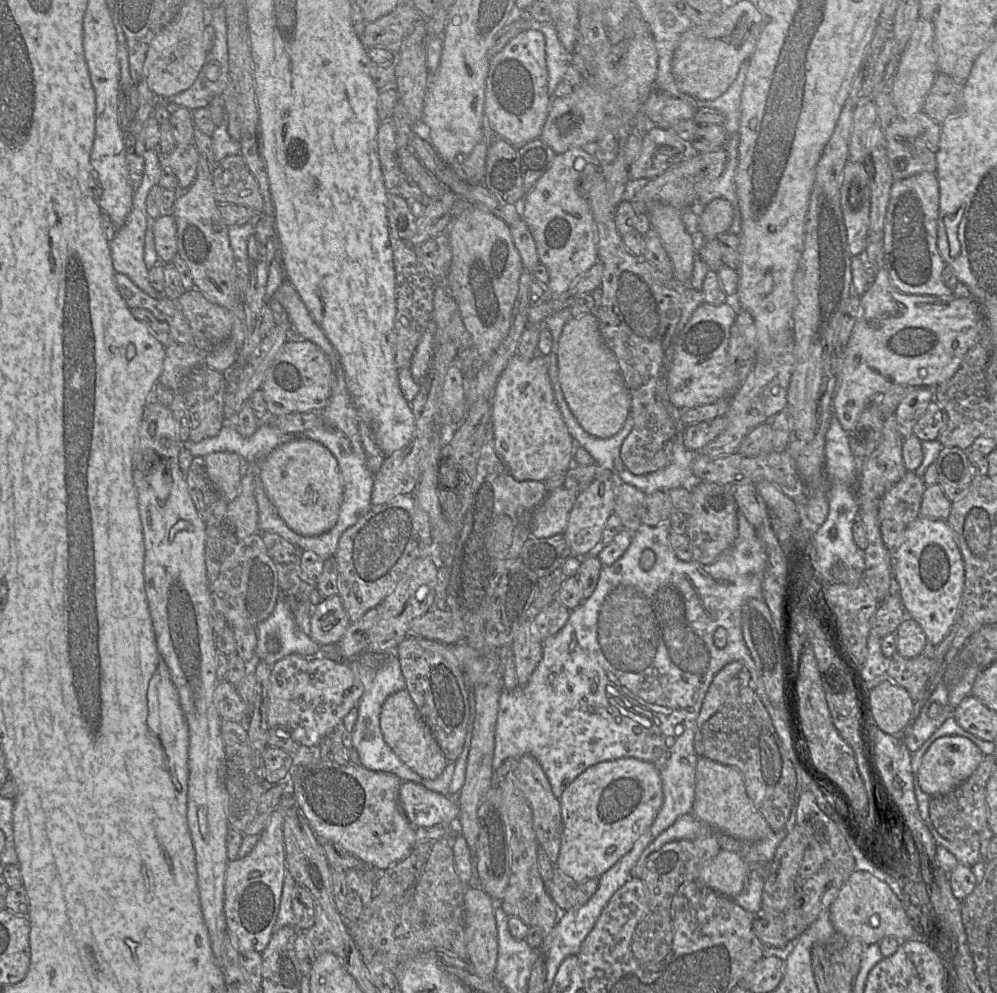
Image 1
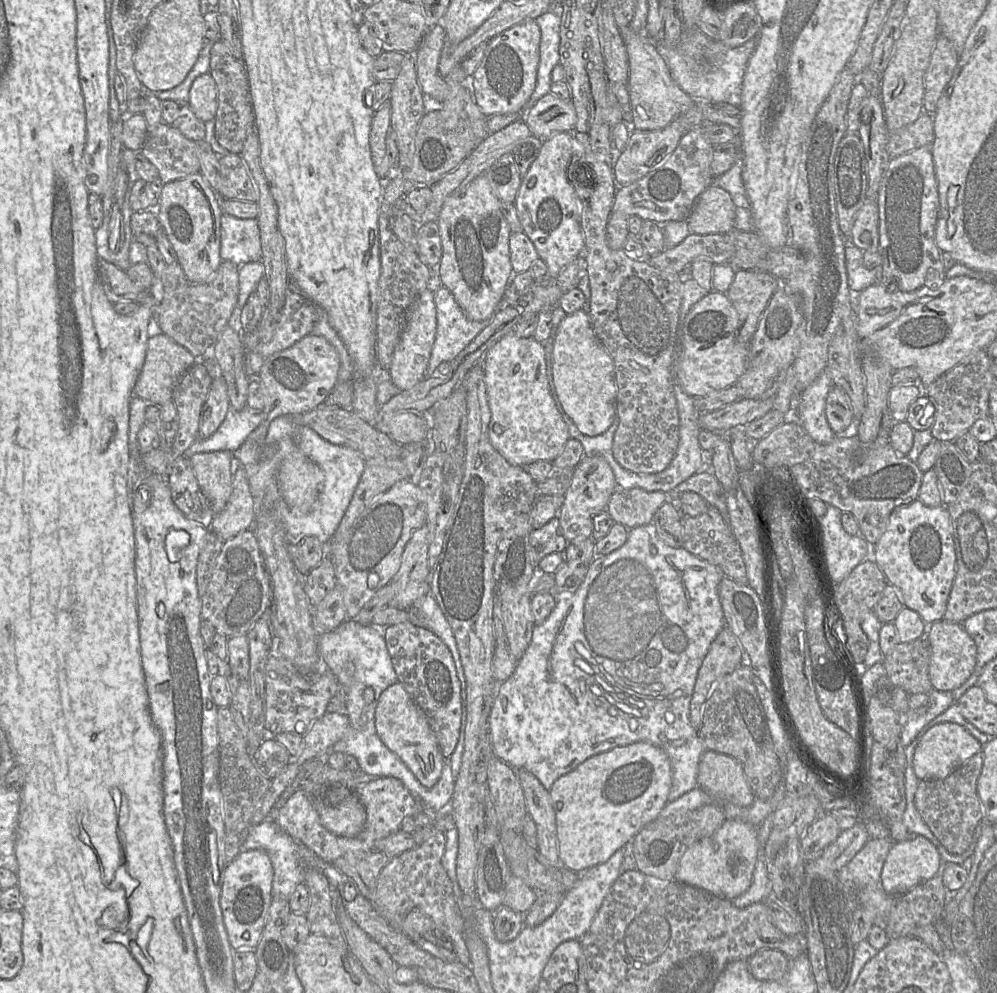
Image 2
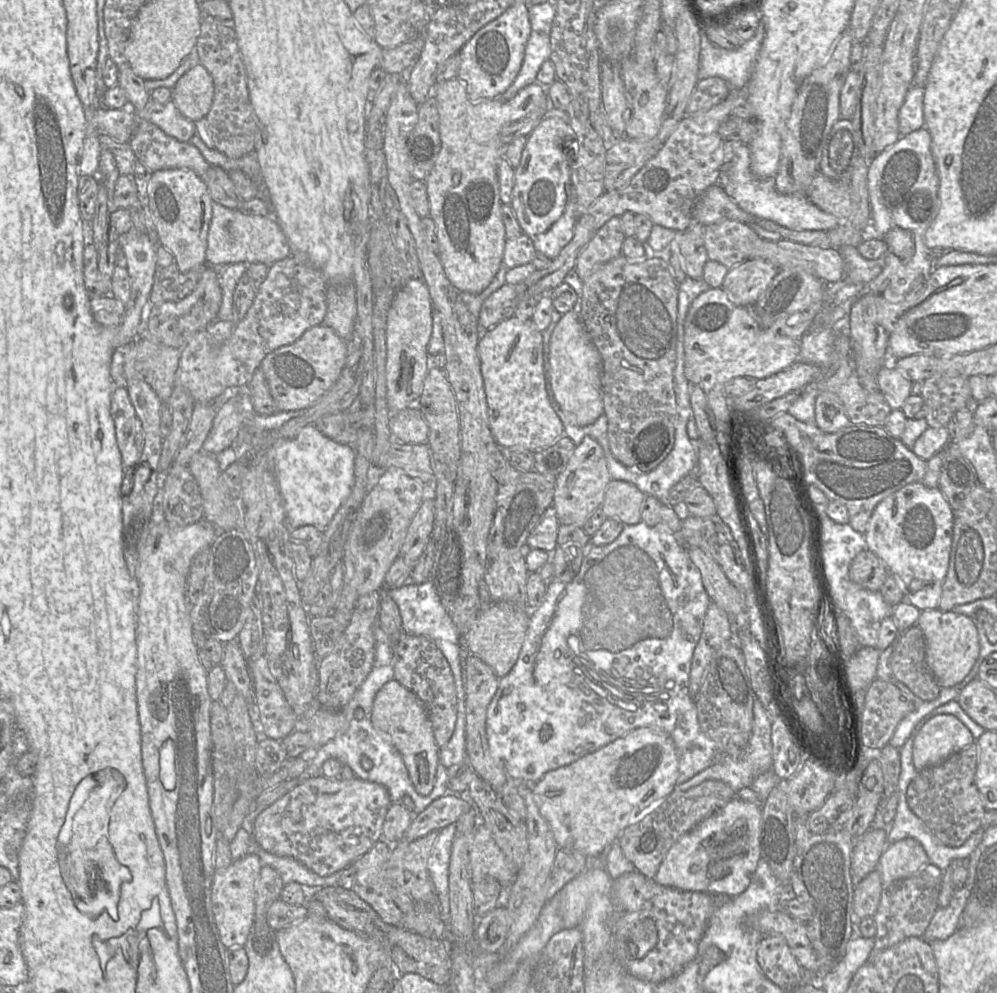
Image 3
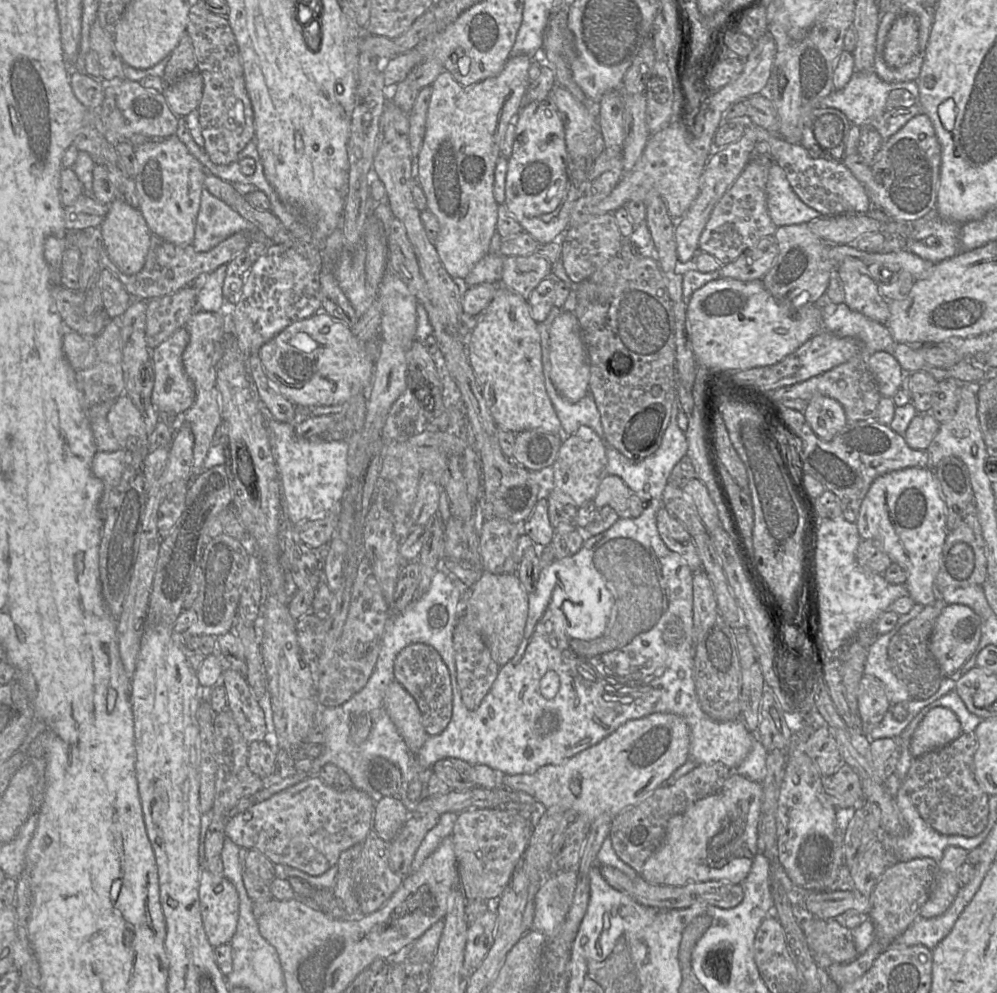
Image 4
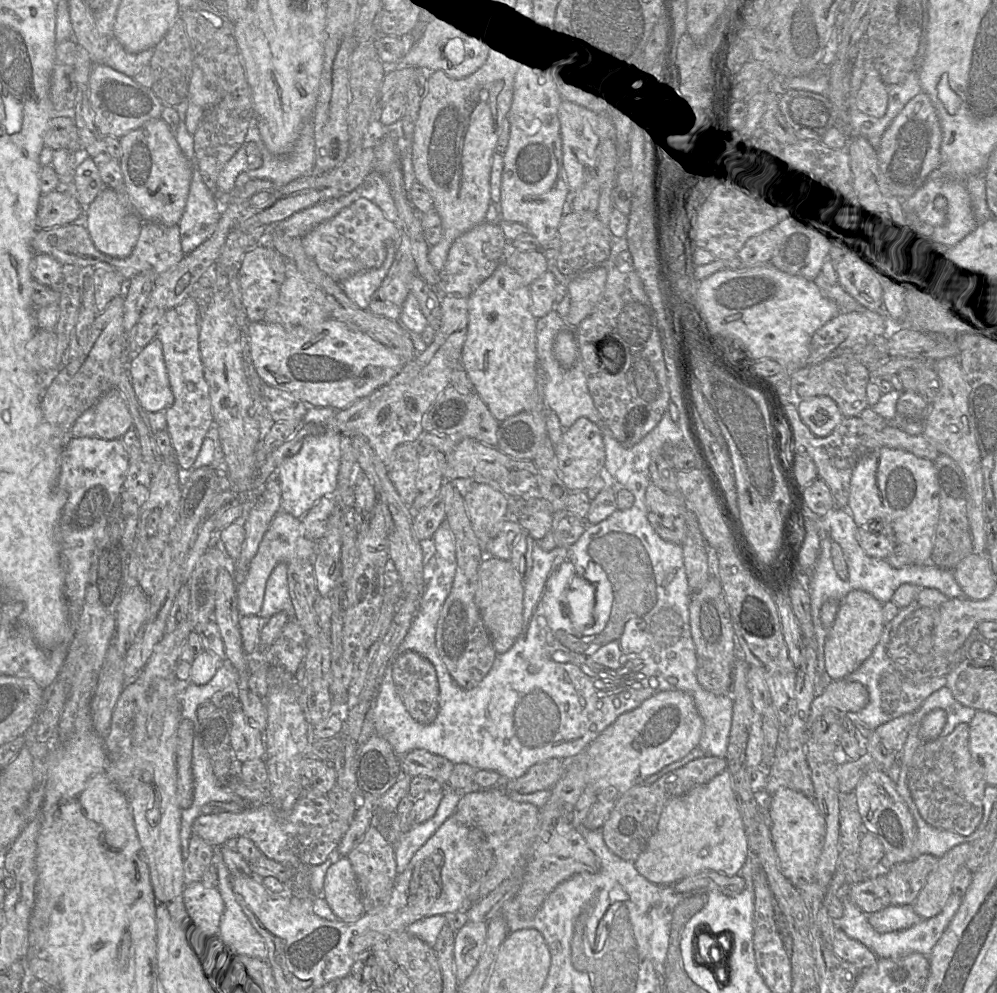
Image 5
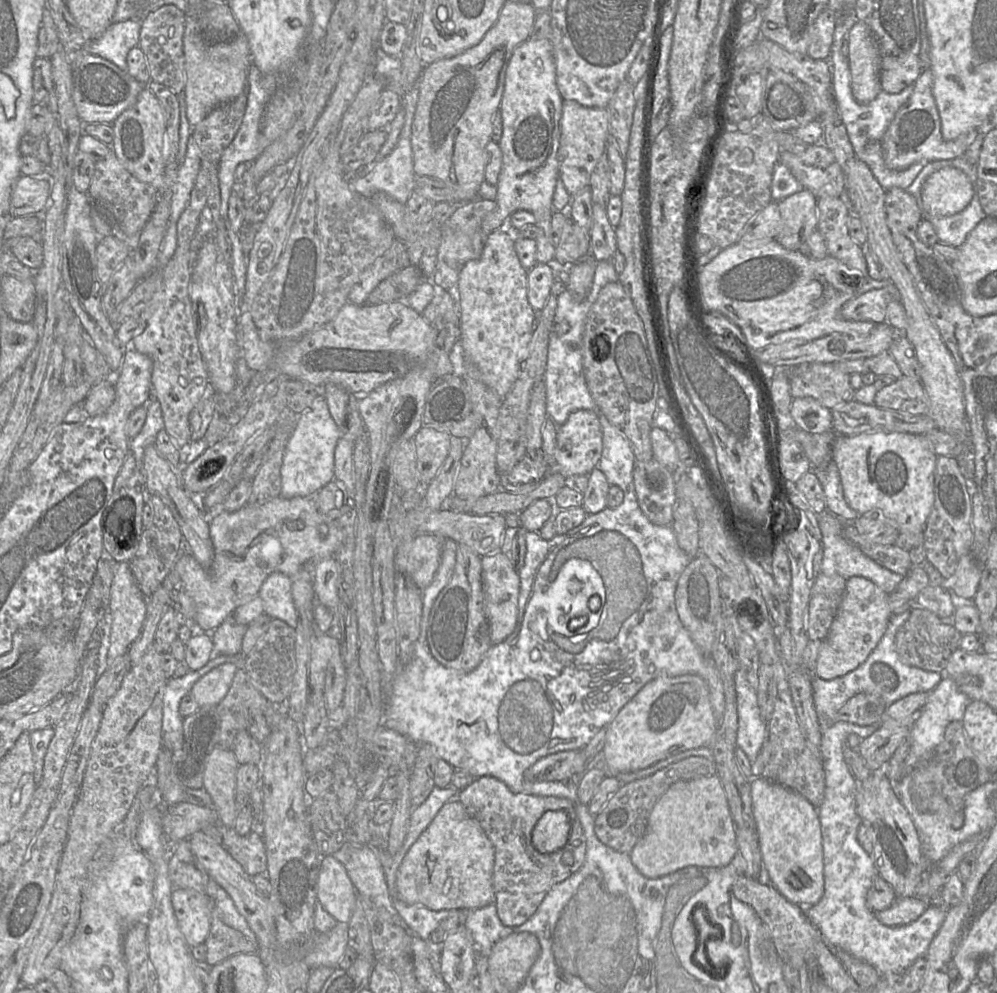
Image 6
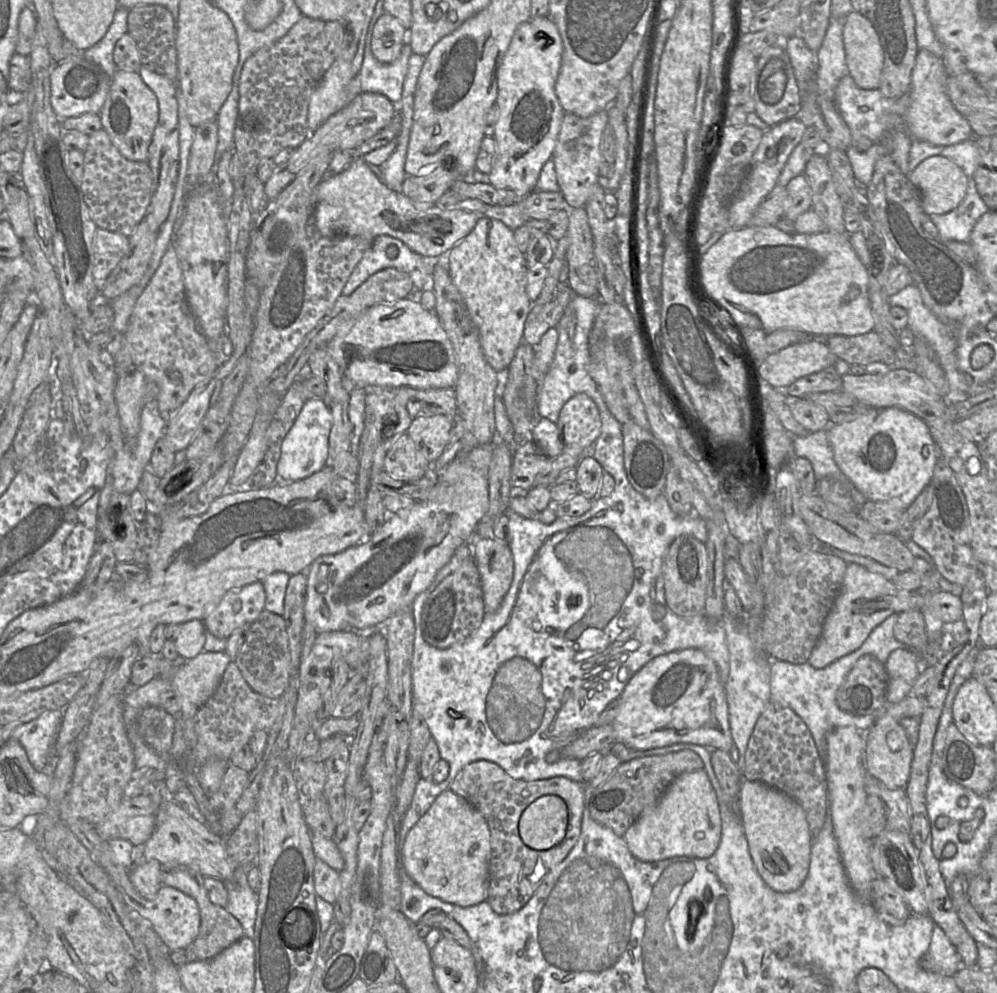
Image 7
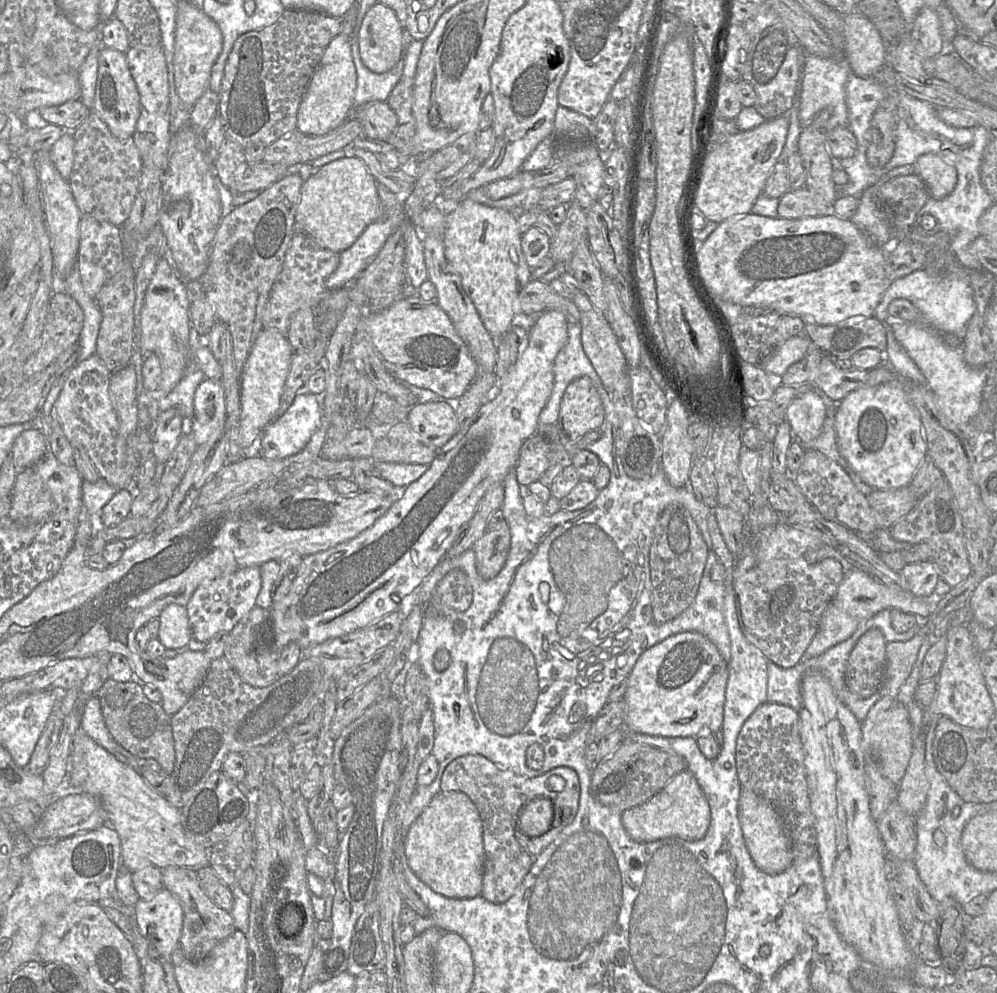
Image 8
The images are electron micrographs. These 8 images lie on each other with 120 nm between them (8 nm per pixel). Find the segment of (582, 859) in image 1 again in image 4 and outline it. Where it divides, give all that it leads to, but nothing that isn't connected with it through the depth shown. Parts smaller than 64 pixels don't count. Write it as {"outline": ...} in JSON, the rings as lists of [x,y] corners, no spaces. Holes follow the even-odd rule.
{"outline":[[[653,713],[625,722],[597,744],[555,765],[544,765],[531,774],[502,775],[502,785],[532,796],[548,812],[585,816],[590,823],[602,814],[614,816],[644,800],[689,759],[690,735],[686,722],[671,713]]]}

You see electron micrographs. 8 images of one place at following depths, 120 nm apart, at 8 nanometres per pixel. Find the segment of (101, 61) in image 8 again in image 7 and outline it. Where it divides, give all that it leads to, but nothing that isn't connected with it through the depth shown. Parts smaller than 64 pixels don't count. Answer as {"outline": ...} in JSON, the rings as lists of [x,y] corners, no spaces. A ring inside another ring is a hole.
{"outline":[[[117,68],[111,76],[109,92],[99,116],[111,142],[123,157],[147,162],[148,148],[159,120],[159,105],[156,95],[138,73]]]}

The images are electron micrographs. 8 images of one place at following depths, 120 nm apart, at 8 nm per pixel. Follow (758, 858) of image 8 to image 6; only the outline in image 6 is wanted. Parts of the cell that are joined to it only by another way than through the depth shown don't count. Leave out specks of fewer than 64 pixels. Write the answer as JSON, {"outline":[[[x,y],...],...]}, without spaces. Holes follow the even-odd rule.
{"outline":[[[762,777],[749,779],[759,847],[769,882],[791,903],[806,907],[816,904],[824,892],[823,848],[818,809],[800,793]]]}

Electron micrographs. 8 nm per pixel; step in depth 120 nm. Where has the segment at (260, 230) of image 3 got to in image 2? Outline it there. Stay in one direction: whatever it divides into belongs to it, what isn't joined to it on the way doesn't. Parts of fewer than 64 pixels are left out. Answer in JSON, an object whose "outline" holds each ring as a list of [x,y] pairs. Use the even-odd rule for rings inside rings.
{"outline":[[[221,214],[220,257],[237,265],[261,261],[262,248],[257,219]]]}

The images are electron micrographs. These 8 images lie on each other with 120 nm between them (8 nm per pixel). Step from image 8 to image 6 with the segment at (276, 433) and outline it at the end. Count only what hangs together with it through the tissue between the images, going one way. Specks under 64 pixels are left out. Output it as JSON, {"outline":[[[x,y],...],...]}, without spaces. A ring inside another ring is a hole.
{"outline":[[[319,395],[310,408],[299,415],[281,466],[281,494],[284,498],[316,495],[335,478],[334,452],[341,437],[323,395]]]}

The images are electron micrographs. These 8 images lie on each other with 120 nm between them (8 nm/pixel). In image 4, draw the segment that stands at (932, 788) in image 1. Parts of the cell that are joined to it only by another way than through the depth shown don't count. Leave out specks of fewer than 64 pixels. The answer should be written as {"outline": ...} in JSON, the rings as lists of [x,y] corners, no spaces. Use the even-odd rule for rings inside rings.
{"outline":[[[936,707],[923,718],[910,741],[913,758],[938,750],[956,740],[961,734],[961,725],[949,709]]]}

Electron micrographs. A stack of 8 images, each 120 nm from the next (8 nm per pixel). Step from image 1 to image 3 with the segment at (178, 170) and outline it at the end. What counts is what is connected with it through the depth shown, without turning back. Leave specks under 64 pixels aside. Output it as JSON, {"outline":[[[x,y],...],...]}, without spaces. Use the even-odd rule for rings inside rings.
{"outline":[[[138,117],[128,144],[138,161],[151,171],[188,168],[202,178],[210,166],[190,142],[180,142],[155,124]]]}

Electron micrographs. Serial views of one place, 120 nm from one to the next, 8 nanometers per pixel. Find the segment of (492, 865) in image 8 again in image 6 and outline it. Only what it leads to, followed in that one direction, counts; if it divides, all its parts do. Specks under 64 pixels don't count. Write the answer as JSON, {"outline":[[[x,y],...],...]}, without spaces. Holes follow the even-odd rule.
{"outline":[[[490,775],[475,778],[458,791],[457,799],[477,819],[494,847],[493,902],[504,925],[515,927],[526,922],[552,886],[567,879],[583,865],[585,837],[574,804],[569,799],[515,793],[503,781]],[[546,811],[564,811],[570,821],[570,832],[561,848],[540,853],[532,845],[531,835],[535,824]]]}

